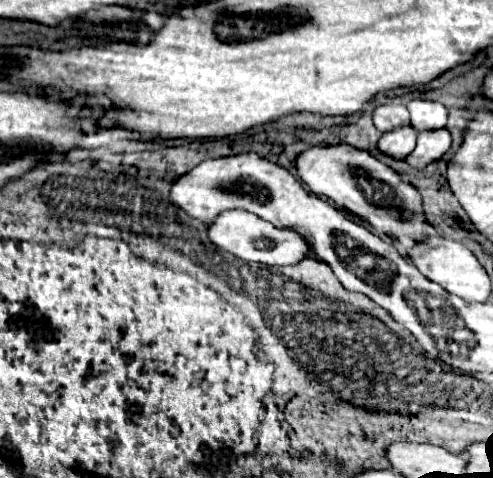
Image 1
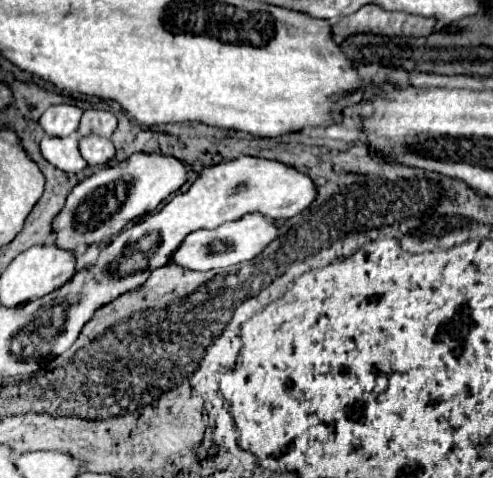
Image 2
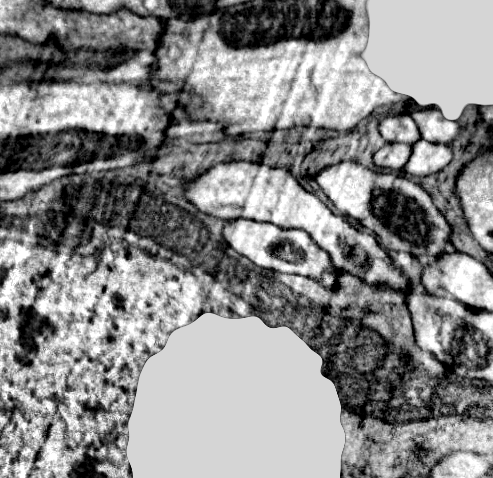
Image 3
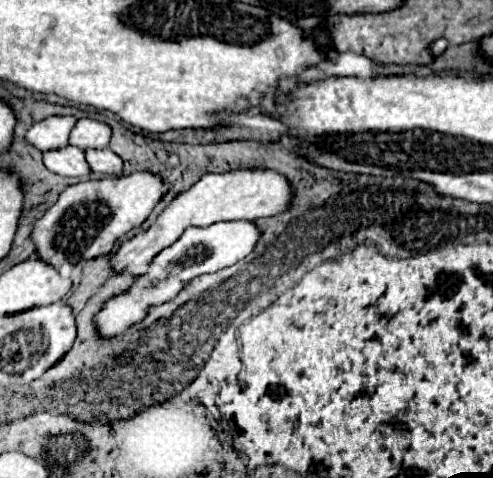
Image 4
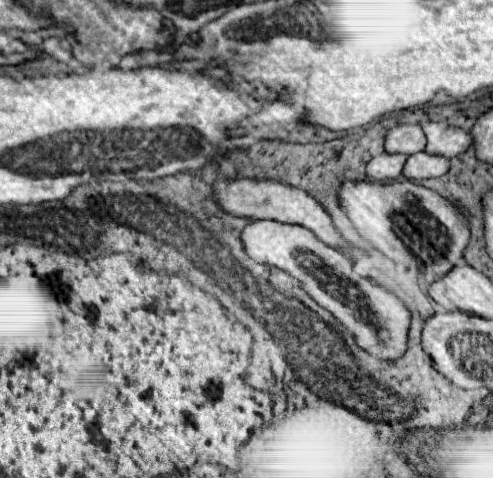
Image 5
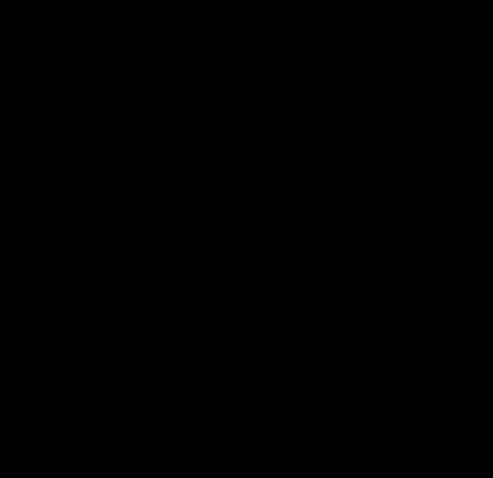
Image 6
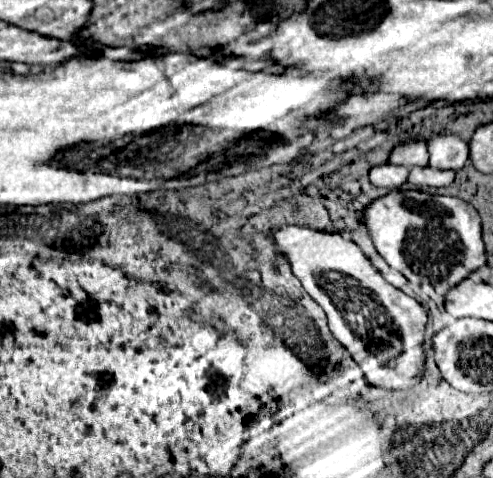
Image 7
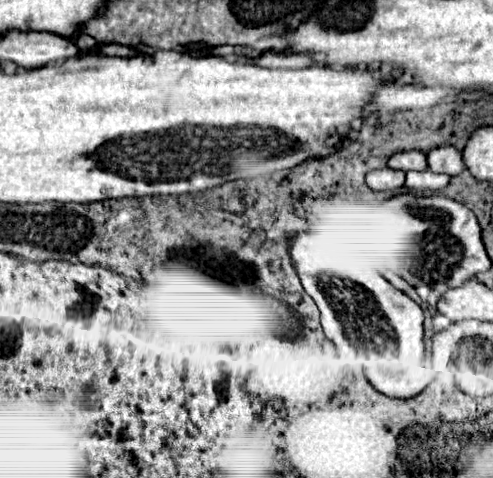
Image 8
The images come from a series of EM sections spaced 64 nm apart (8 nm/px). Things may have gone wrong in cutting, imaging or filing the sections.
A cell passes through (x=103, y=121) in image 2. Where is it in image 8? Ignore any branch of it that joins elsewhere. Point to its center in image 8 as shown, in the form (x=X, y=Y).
(x=405, y=161)

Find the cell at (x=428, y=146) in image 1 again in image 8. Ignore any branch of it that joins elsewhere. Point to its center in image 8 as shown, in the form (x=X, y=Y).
(x=416, y=180)

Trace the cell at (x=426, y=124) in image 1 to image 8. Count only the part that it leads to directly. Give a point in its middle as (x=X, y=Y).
(x=447, y=159)

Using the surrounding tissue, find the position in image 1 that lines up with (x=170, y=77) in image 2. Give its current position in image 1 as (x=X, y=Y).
(x=322, y=77)

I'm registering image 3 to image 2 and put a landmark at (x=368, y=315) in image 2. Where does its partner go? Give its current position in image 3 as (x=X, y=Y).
(x=124, y=315)

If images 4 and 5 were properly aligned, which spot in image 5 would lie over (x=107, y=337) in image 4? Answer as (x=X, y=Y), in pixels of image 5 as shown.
(x=385, y=337)

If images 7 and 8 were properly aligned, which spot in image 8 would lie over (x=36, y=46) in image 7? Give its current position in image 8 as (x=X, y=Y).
(x=30, y=45)

